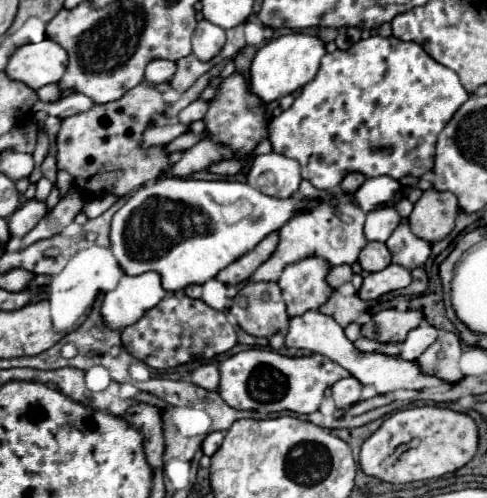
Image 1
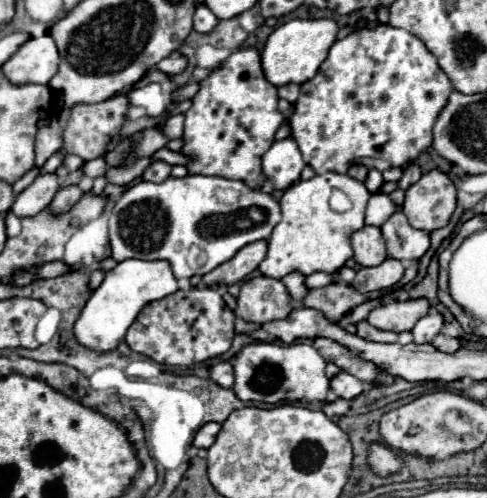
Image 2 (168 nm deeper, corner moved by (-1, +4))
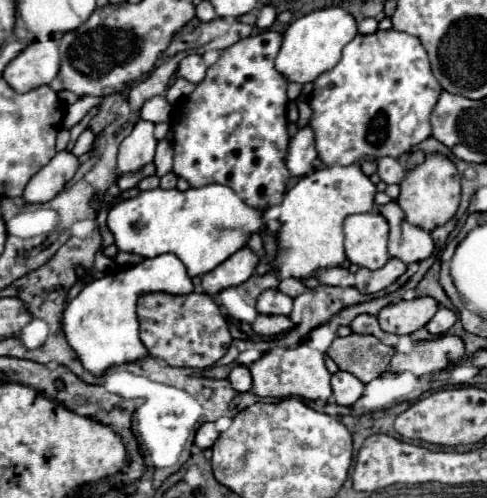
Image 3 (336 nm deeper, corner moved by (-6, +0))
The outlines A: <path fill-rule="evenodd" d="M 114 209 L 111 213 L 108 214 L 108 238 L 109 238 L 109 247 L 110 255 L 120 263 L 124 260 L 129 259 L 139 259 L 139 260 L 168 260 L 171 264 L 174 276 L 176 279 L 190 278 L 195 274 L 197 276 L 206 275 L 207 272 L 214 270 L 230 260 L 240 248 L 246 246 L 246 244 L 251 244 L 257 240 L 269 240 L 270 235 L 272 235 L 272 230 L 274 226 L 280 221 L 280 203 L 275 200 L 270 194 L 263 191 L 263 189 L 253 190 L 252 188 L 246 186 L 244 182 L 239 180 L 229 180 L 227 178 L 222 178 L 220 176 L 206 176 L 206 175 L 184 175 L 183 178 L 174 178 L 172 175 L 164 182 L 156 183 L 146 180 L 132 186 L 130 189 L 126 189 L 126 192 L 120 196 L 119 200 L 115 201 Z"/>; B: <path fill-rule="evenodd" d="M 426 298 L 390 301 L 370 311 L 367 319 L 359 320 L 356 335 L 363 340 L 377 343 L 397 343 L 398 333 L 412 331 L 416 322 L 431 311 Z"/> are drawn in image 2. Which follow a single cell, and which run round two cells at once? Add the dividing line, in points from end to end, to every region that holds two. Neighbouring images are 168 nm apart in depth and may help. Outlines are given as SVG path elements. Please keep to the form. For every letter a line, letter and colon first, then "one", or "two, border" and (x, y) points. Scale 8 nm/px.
A: one
B: two, border (366, 320), (379, 329), (395, 331), (397, 333)

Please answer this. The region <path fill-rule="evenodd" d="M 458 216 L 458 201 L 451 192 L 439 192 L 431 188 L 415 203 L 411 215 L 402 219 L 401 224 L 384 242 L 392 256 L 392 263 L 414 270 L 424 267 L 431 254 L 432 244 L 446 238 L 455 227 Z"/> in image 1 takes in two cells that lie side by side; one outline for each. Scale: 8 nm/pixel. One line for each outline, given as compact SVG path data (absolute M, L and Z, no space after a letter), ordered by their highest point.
M431 188L423 192L406 221L415 236L432 245L453 231L457 216L457 198L451 192Z
M402 219L395 232L384 243L392 256L392 263L412 271L417 267L424 267L432 249L429 242L413 234L406 219Z

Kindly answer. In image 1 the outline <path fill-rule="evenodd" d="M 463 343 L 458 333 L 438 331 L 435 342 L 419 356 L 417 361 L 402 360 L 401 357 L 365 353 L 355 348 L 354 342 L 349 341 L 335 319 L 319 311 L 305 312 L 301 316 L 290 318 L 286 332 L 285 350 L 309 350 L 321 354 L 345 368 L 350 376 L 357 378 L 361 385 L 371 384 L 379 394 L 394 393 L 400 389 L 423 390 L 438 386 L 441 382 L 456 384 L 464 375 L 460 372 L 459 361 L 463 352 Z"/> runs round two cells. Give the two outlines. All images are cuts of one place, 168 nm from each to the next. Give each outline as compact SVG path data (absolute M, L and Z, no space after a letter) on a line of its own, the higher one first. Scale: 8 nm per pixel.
M319 311L305 312L301 316L290 318L286 332L285 350L309 350L321 354L345 368L350 376L357 378L361 385L371 384L379 394L394 393L400 389L423 390L441 384L442 380L433 376L422 375L417 361L402 360L401 357L382 355L379 353L365 353L355 348L354 342L349 341L335 319Z
M439 330L435 342L417 360L419 371L422 375L456 384L464 377L459 368L463 352L462 345L458 333Z

